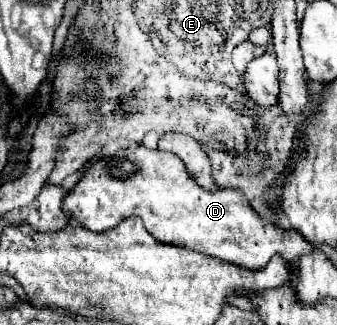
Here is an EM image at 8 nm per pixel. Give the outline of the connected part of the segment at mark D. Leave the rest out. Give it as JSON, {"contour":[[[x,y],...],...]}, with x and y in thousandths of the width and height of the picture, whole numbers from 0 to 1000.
{"contour":[[[427,446],[356,465],[332,483],[297,483],[279,502],[267,502],[261,520],[243,532],[237,557],[190,600],[184,655],[267,711],[320,711],[374,668],[415,668],[439,717],[481,748],[510,748],[570,772],[593,772],[730,828],[777,828],[819,778],[849,791],[861,822],[872,822],[884,785],[920,778],[920,748],[896,742],[890,717],[872,717],[866,705],[837,711],[819,692],[789,692],[766,662],[754,662],[754,643],[742,643],[730,606],[712,588],[688,588],[688,582],[605,588],[552,532],[546,502],[522,477],[493,471],[481,458],[439,458]]]}

